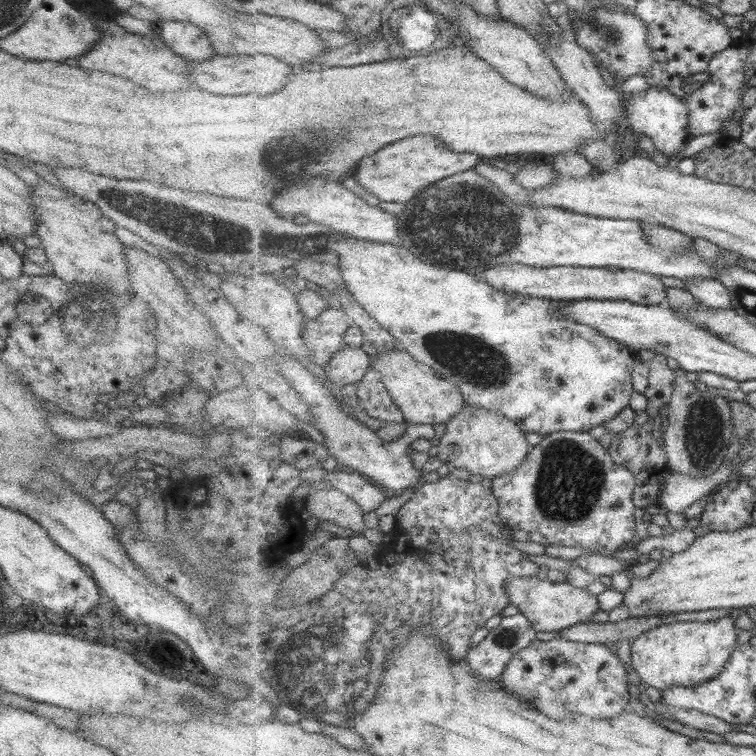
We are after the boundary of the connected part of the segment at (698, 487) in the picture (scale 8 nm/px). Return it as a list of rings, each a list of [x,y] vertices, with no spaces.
[[[735,457],[730,464],[725,463],[715,474],[695,478],[686,474],[673,474],[667,481],[659,501],[655,507],[657,511],[662,513],[669,512],[685,512],[693,502],[701,500],[703,496],[709,494],[709,490],[721,482],[725,482],[725,478],[733,472],[735,466]]]

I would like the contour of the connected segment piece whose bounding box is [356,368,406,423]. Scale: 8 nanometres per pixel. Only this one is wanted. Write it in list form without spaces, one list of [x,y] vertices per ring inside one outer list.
[[[371,368],[357,386],[359,405],[366,413],[381,422],[404,422],[404,412],[389,394],[379,372]]]

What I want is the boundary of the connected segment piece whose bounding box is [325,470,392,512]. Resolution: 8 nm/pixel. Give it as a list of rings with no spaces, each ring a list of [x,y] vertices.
[[[330,472],[325,482],[329,482],[337,491],[350,496],[358,502],[364,512],[377,510],[392,493],[375,484],[372,480],[359,472]]]

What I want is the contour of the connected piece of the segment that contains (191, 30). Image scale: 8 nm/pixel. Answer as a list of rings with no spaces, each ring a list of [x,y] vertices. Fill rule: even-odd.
[[[170,20],[157,22],[156,34],[175,54],[187,61],[199,62],[215,54],[205,33],[193,23]]]

